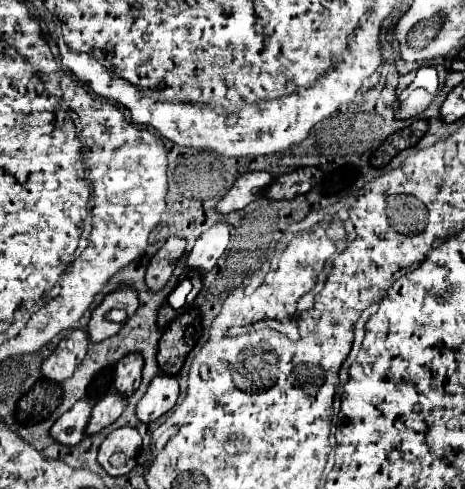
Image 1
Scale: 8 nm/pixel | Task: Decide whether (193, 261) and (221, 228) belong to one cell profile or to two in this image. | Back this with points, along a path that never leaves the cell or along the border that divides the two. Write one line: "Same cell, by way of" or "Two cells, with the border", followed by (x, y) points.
Same cell, by way of (209, 248)

